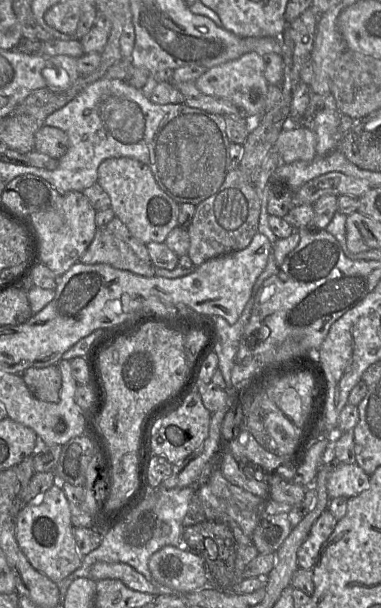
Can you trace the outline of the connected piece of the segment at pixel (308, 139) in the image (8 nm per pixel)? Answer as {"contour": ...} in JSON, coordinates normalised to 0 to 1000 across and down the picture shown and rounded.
{"contour":[[[756,192],[743,204],[719,245],[735,255],[743,268],[759,270],[774,265],[816,265],[829,257],[829,222],[811,207],[795,206],[795,197]]]}

